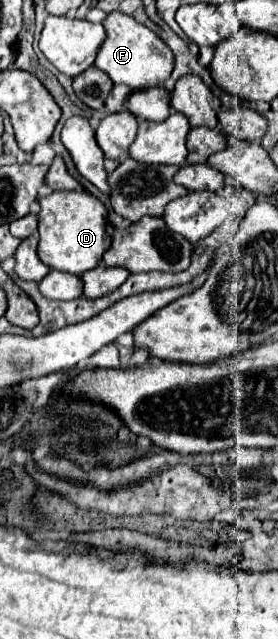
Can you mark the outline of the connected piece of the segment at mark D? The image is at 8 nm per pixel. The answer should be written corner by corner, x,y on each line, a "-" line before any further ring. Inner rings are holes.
55,191
39,199
39,259
59,271
81,275
101,263
103,253
111,247
107,233
107,207
87,191

